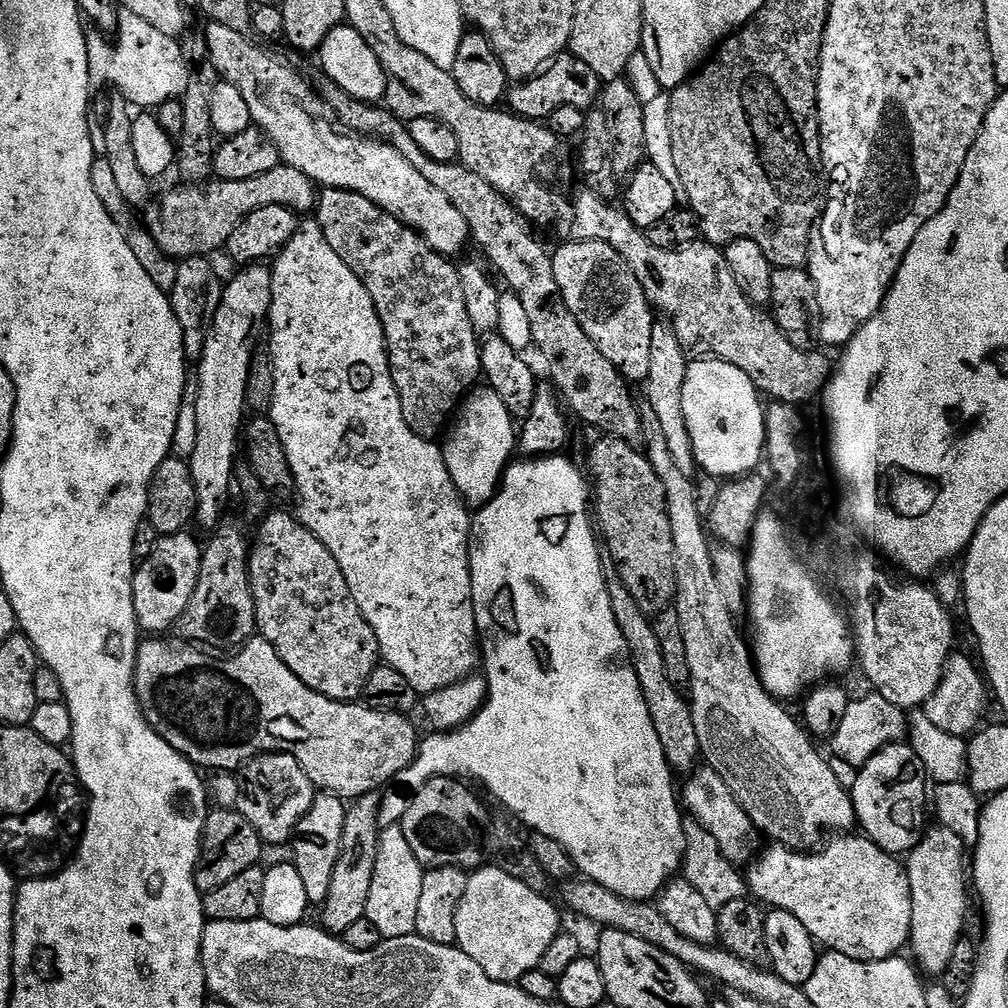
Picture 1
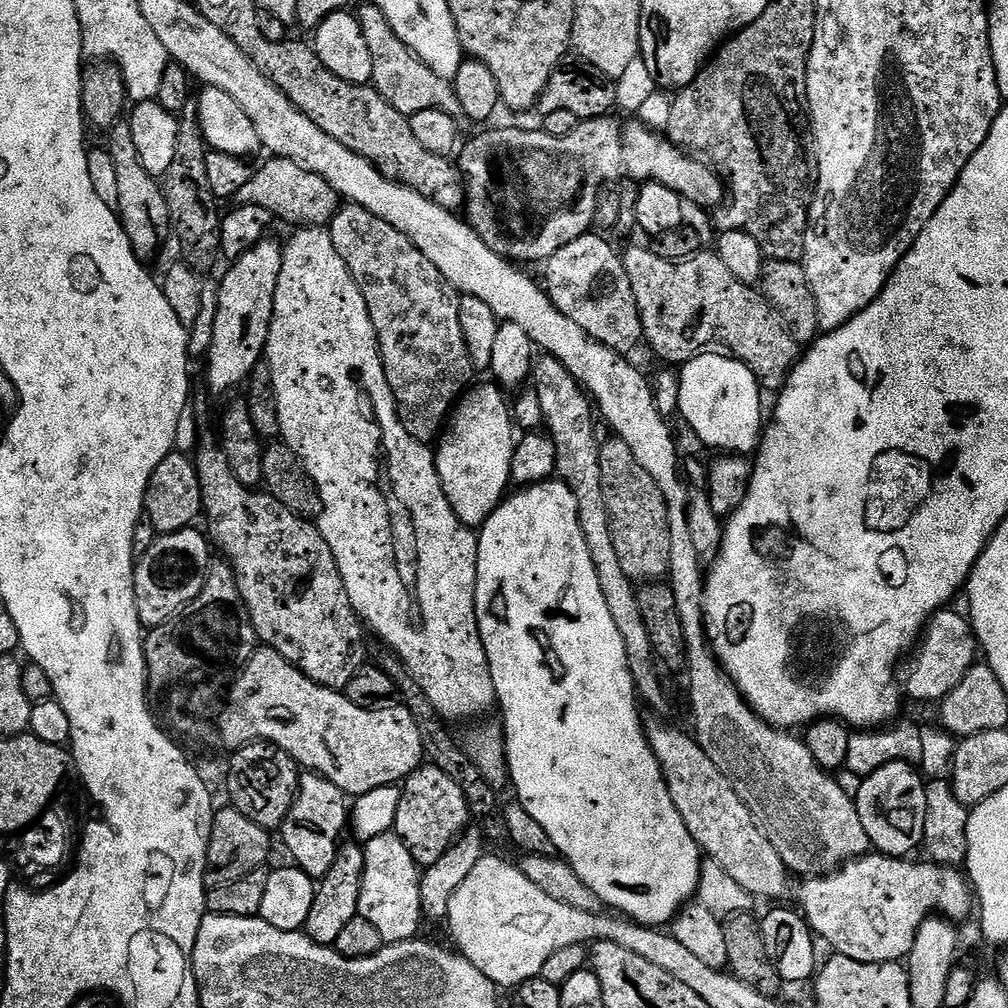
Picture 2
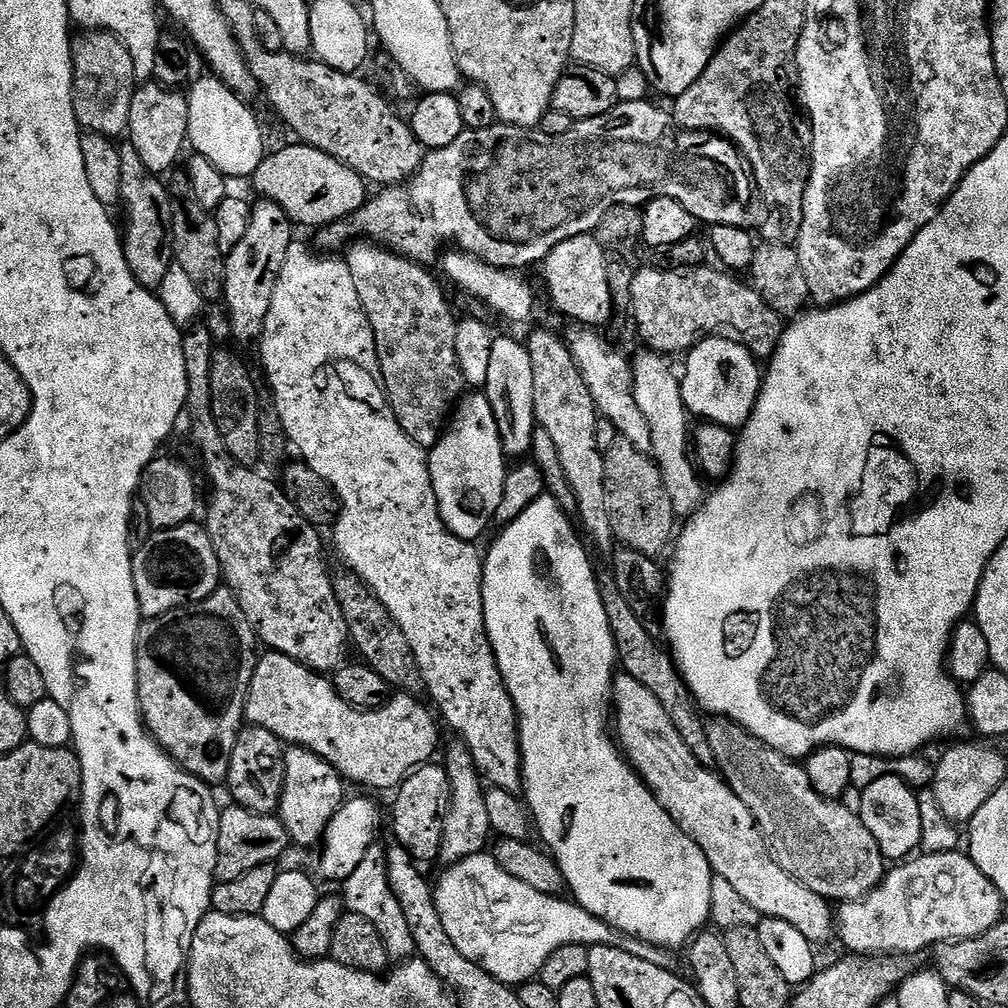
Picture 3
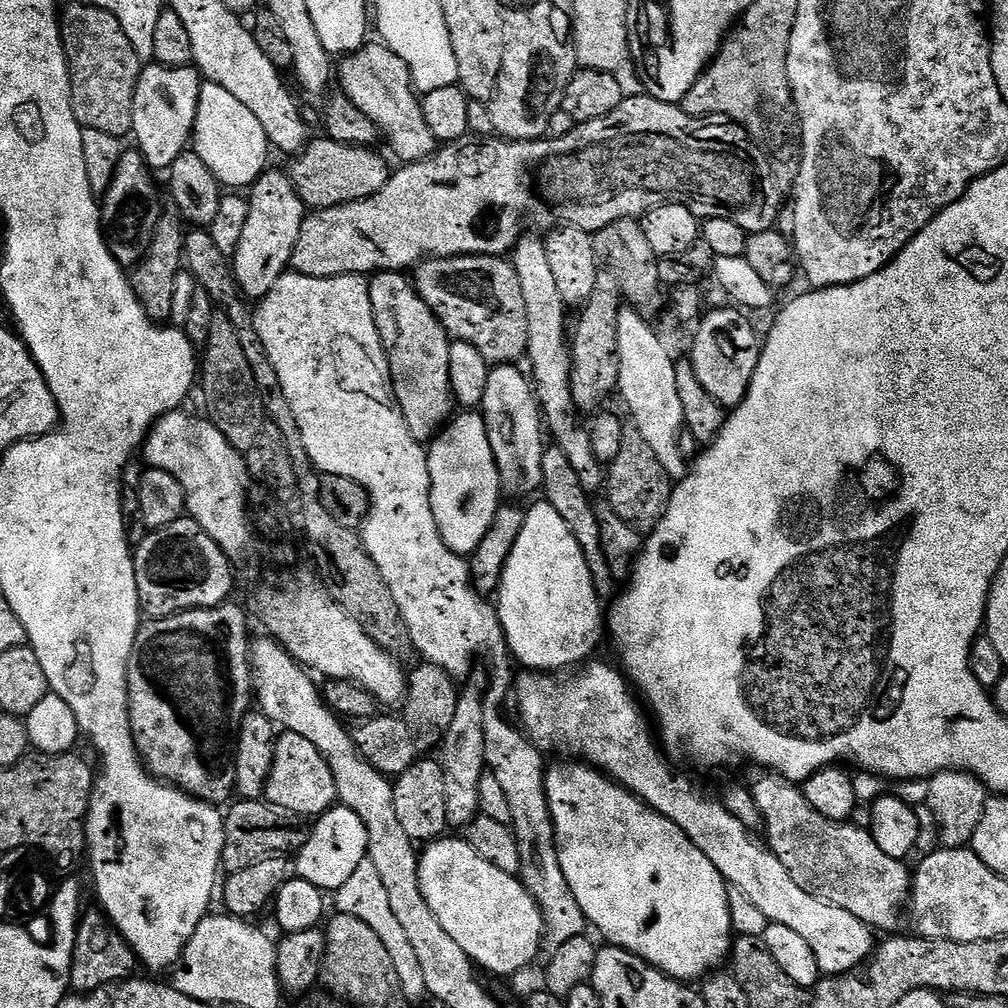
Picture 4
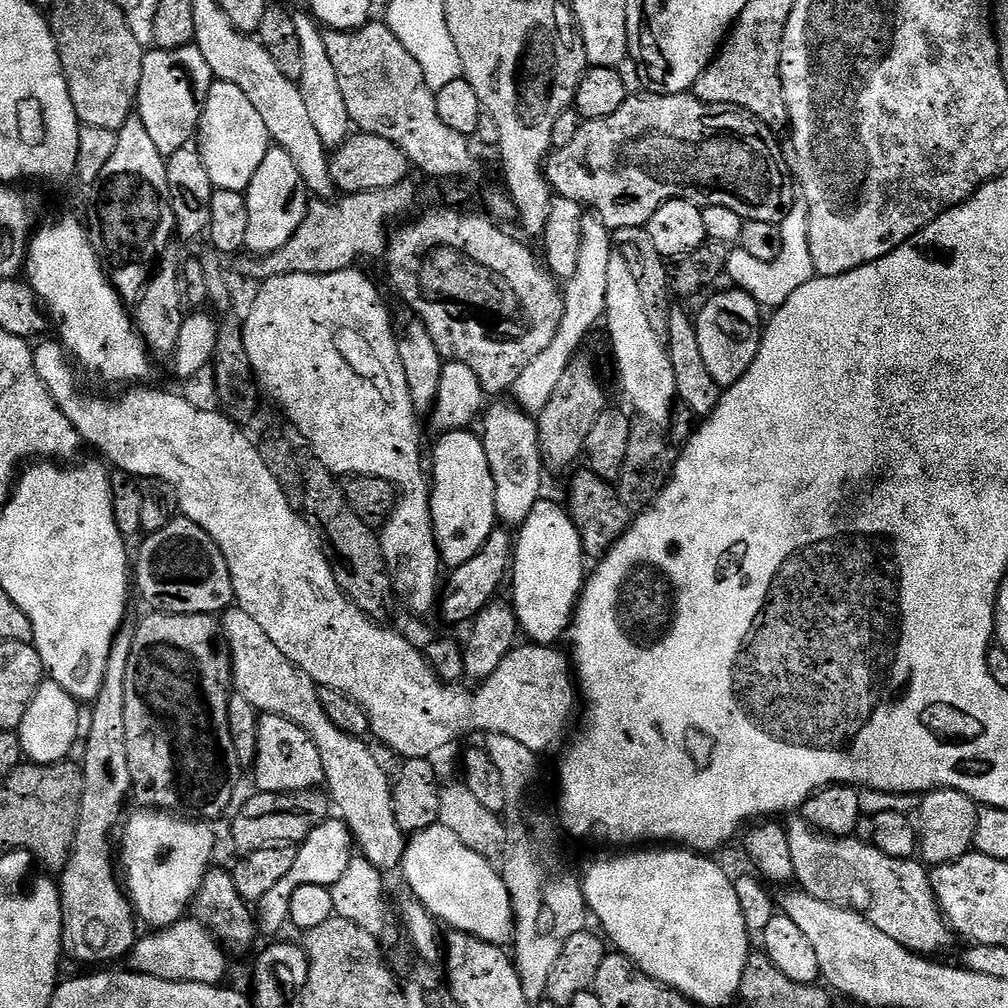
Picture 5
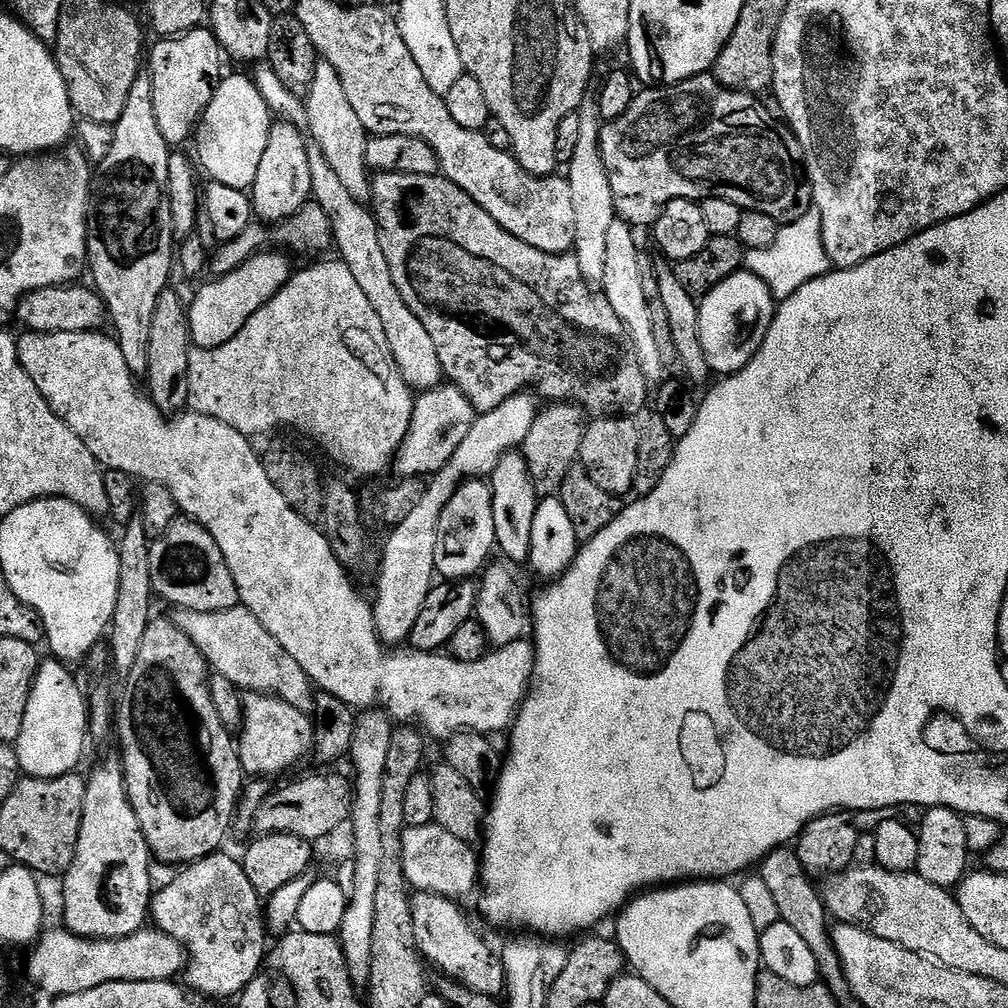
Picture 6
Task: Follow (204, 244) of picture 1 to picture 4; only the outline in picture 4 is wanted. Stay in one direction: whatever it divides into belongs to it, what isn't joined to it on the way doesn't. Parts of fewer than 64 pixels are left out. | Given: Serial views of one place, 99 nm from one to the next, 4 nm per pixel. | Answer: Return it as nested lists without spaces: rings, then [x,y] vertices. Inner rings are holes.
[[[327,138],[309,139],[304,145],[304,151],[295,157],[290,167],[292,184],[298,190],[305,209],[315,210],[342,206],[350,202],[358,202],[362,198],[370,198],[382,186],[386,186],[390,175],[390,167],[379,156],[372,152],[371,147],[358,144],[343,144]]]

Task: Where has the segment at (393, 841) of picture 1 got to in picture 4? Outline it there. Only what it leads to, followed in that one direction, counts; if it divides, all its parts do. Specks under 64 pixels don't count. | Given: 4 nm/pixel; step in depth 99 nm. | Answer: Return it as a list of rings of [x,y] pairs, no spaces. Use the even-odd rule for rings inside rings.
[[[364,859],[358,870],[354,870],[354,875],[334,893],[334,900],[336,900],[334,906],[336,912],[350,914],[350,918],[359,918],[360,921],[366,922],[366,926],[370,926],[370,930],[374,930],[374,934],[378,934],[382,946],[386,946],[386,951],[390,954],[390,962],[394,962],[398,982],[402,982],[402,994],[407,998],[409,1005],[416,1006],[426,1000],[428,991],[426,977],[422,975],[422,965],[418,962],[416,952],[408,941],[402,922],[398,922],[398,917],[394,915],[394,909],[390,906],[390,897],[386,895],[386,886],[382,886],[382,877],[374,867],[374,862]]]

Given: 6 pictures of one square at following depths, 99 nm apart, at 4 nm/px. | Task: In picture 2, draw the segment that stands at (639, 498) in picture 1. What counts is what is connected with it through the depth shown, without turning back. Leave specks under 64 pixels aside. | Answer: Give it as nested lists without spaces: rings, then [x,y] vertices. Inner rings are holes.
[[[612,439],[600,445],[600,465],[602,466],[602,490],[606,494],[606,506],[610,514],[610,530],[614,538],[614,551],[618,553],[618,563],[633,582],[660,582],[668,575],[670,566],[670,526],[666,502],[662,498],[662,490],[658,490],[658,482],[638,466],[638,458],[634,458],[634,450],[626,446],[626,442]]]

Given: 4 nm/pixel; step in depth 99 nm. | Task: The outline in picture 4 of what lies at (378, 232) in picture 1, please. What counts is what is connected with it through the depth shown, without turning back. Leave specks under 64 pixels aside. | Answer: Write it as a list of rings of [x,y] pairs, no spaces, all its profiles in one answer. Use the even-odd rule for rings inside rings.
[[[404,272],[375,273],[368,280],[370,306],[386,350],[392,375],[392,393],[396,395],[408,432],[418,441],[431,442],[454,415],[454,397],[450,386],[453,341],[440,319],[418,294],[415,283],[406,277]]]

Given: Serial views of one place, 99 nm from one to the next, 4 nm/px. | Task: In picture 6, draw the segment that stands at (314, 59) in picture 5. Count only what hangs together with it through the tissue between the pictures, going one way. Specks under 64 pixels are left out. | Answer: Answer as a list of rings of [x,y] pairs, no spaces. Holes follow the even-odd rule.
[[[317,59],[314,82],[310,82],[304,109],[308,115],[306,132],[311,143],[316,144],[322,154],[326,154],[326,162],[330,162],[330,167],[338,173],[338,179],[346,186],[351,197],[361,202],[371,201],[372,180],[366,162],[366,146],[370,133],[362,126],[358,114],[354,114],[354,106],[350,106],[346,89],[342,87],[342,78],[338,78],[338,70],[334,70],[330,62]]]

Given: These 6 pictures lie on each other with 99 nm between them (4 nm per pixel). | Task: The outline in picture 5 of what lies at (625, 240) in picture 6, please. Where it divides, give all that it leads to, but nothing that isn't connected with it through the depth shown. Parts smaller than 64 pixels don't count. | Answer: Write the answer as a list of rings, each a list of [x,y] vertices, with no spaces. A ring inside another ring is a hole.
[[[614,254],[610,258],[610,267],[606,273],[606,306],[604,307],[608,336],[612,339],[612,352],[616,355],[616,368],[620,371],[620,384],[628,395],[630,403],[636,407],[635,415],[651,424],[664,426],[669,423],[674,405],[677,403],[674,386],[674,366],[670,366],[670,358],[665,341],[654,334],[650,321],[646,318],[646,310],[642,306],[642,293],[634,282],[634,274],[630,274],[630,266],[626,258]]]

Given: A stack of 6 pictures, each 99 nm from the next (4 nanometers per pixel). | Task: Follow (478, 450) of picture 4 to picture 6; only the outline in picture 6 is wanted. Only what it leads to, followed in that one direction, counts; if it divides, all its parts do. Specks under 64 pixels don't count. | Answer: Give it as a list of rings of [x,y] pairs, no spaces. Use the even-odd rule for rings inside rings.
[[[483,479],[467,480],[446,502],[438,522],[438,550],[434,550],[436,571],[445,581],[475,577],[489,563],[488,555],[496,548],[492,490]]]

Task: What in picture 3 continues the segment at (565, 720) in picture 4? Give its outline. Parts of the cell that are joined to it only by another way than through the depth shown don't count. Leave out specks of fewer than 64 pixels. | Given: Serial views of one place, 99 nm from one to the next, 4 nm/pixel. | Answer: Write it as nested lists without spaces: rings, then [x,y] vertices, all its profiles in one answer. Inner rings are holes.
[[[617,671],[612,681],[612,702],[614,705],[614,736],[618,741],[625,759],[631,764],[634,771],[644,780],[644,784],[662,802],[662,810],[678,822],[680,829],[685,832],[691,840],[706,854],[715,875],[726,878],[726,882],[735,886],[741,898],[746,898],[754,910],[760,912],[761,917],[769,920],[781,920],[790,922],[790,926],[795,926],[801,934],[806,934],[813,946],[821,946],[828,939],[834,936],[834,908],[829,901],[824,900],[814,890],[806,890],[802,882],[798,882],[772,856],[772,851],[768,849],[768,844],[764,840],[764,835],[760,833],[760,828],[756,825],[754,814],[734,794],[731,786],[724,781],[719,771],[702,766],[697,758],[691,754],[690,749],[678,734],[677,727],[670,722],[670,717],[666,714],[662,704],[658,702],[658,697],[644,686],[638,679],[632,678],[626,671]]]

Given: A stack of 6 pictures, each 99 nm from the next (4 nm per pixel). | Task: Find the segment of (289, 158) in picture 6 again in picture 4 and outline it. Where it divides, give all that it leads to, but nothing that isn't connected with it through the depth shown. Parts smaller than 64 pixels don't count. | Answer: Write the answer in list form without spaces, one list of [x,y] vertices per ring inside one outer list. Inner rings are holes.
[[[265,170],[255,184],[251,185],[251,192],[252,196],[247,197],[250,218],[246,218],[246,230],[242,234],[242,242],[238,242],[234,275],[241,293],[249,301],[259,302],[266,294],[270,294],[274,282],[278,282],[278,278],[291,265],[306,209],[287,171]]]

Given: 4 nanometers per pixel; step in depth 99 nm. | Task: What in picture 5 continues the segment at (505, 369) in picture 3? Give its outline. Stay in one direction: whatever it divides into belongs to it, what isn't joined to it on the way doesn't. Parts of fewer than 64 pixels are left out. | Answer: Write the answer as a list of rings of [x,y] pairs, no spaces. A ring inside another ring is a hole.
[[[515,403],[496,404],[491,408],[492,405],[482,416],[482,439],[494,478],[496,518],[501,525],[516,530],[530,518],[530,510],[538,499],[540,475],[546,472],[540,459],[539,430],[537,421]]]

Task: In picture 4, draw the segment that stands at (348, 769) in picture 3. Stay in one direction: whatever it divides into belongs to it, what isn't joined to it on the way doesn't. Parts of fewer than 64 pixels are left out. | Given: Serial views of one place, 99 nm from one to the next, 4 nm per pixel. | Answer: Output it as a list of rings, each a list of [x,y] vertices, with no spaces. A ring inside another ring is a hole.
[[[420,662],[420,665],[417,666],[416,669],[413,670],[413,672],[409,671],[406,676],[407,682],[408,682],[408,690],[406,693],[406,699],[403,701],[402,709],[404,708],[404,713],[401,714],[400,720],[396,716],[383,716],[383,714],[377,714],[372,717],[370,720],[365,720],[363,723],[359,725],[360,729],[355,729],[354,732],[354,739],[356,741],[356,745],[359,746],[360,752],[362,755],[364,755],[367,760],[370,762],[370,766],[374,766],[383,776],[389,777],[389,778],[395,778],[400,776],[405,770],[407,770],[411,764],[415,764],[417,760],[421,759],[425,754],[431,753],[428,752],[437,747],[440,743],[440,739],[444,737],[446,734],[446,730],[450,730],[450,721],[454,718],[454,710],[456,706],[456,700],[458,695],[458,684],[457,681],[454,679],[453,676],[450,675],[449,672],[446,670],[442,670],[442,666],[434,666],[433,664],[429,664],[427,662]]]

